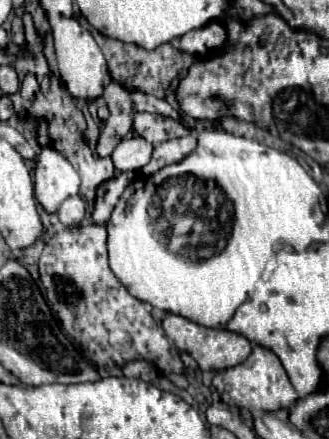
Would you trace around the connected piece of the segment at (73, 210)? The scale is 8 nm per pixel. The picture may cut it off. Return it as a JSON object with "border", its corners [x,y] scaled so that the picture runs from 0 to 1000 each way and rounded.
{"border":[[[240,446],[204,451],[204,456],[185,465],[179,483],[173,483],[179,501],[185,501],[198,515],[234,515],[234,510],[246,510],[246,506],[258,501],[258,487],[264,487],[258,460],[252,460]]]}

